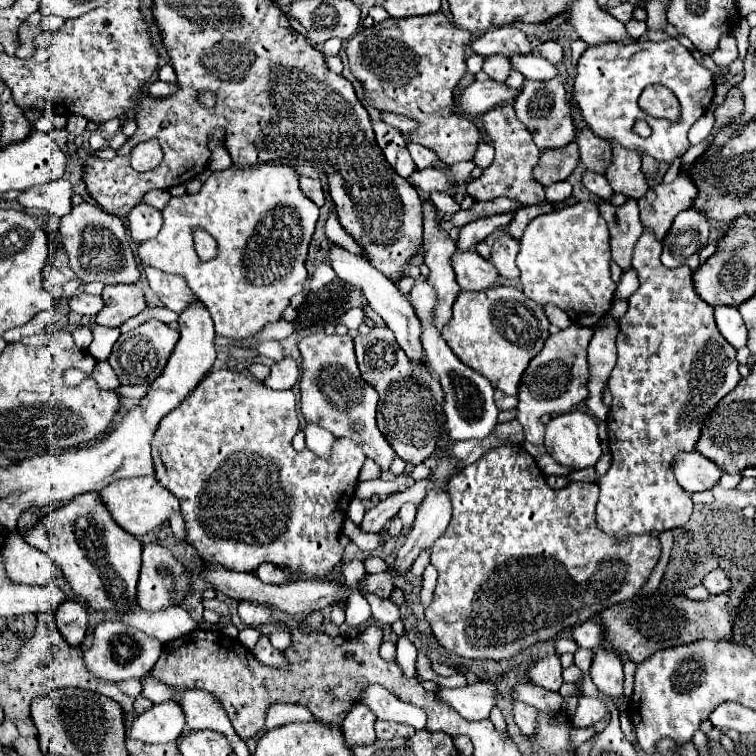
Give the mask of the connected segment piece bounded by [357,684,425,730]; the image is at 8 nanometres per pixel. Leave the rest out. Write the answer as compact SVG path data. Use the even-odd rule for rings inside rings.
M379 684L367 686L361 692L357 702L365 704L375 714L377 720L405 722L405 724L411 724L415 730L423 730L425 728L425 712L421 708L401 702L397 696L393 696L391 692L387 692Z

